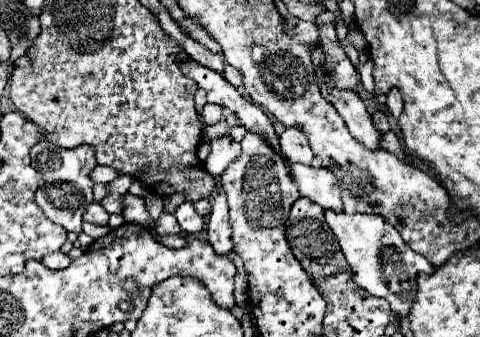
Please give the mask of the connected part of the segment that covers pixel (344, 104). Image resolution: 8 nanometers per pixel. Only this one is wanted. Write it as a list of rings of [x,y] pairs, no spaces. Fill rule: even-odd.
[[[317,47],[313,53],[311,53],[311,59],[313,59],[313,65],[315,65],[315,71],[317,71],[317,77],[319,77],[319,85],[321,87],[321,93],[323,97],[337,109],[337,113],[343,117],[343,121],[347,123],[347,129],[349,133],[361,141],[367,149],[371,151],[377,151],[379,149],[379,141],[381,141],[381,133],[375,129],[373,125],[373,119],[371,115],[367,113],[363,101],[359,99],[357,93],[353,91],[339,91],[339,89],[329,89],[325,87],[323,83],[323,69],[319,67],[321,59],[323,59],[323,53],[321,49]]]

